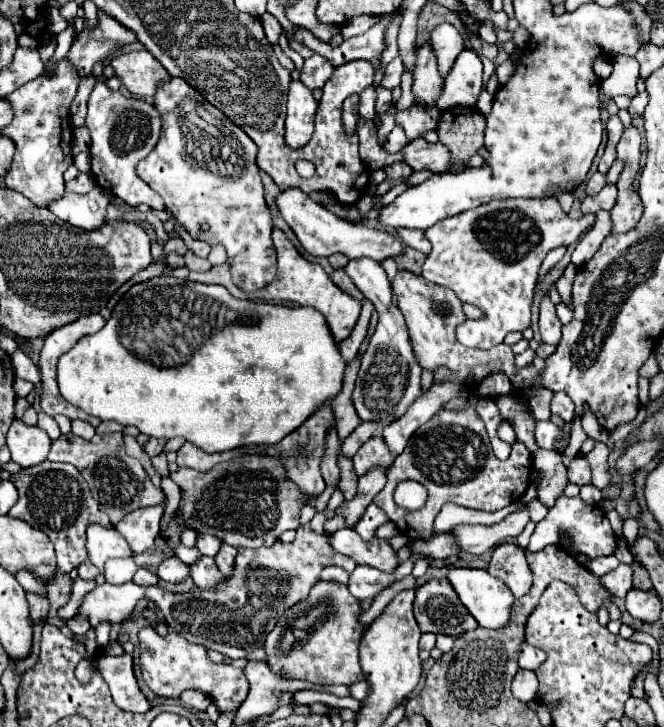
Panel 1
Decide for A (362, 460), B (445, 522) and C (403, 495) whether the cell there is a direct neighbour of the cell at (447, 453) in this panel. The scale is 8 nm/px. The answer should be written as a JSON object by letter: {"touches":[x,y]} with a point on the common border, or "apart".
{"A":{"touches":[391,464]},"B":{"touches":[469,507]},"C":{"touches":[405,508]}}

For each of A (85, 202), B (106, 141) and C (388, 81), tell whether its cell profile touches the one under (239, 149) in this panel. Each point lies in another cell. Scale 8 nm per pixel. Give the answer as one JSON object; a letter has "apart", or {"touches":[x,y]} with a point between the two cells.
{"A":"apart","B":{"touches":[150,152]},"C":"apart"}

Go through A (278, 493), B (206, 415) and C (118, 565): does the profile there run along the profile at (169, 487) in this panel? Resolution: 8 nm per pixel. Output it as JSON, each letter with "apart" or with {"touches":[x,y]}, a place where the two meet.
{"A":{"touches":[180,489]},"B":"apart","C":"apart"}

